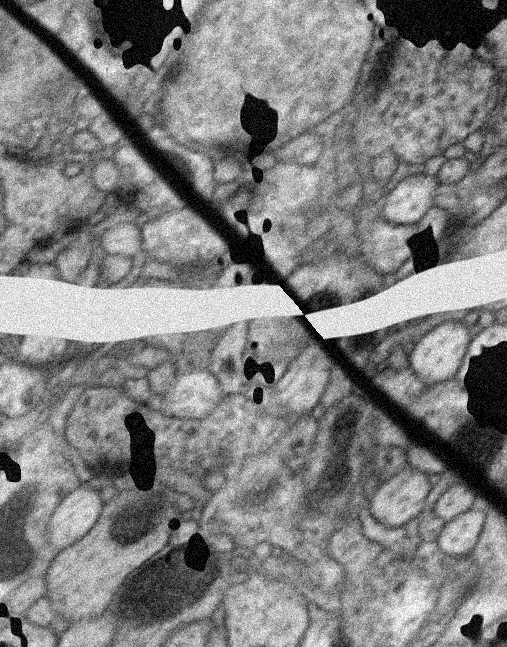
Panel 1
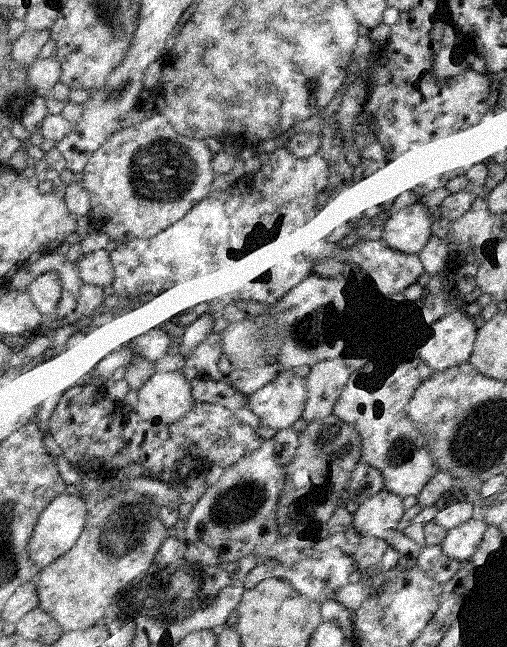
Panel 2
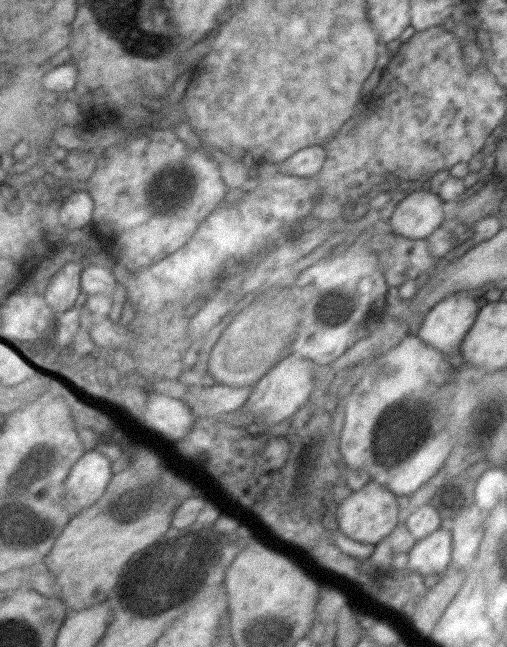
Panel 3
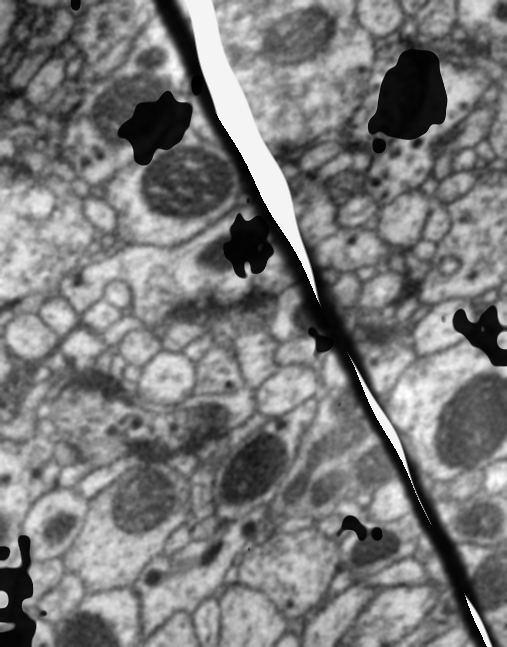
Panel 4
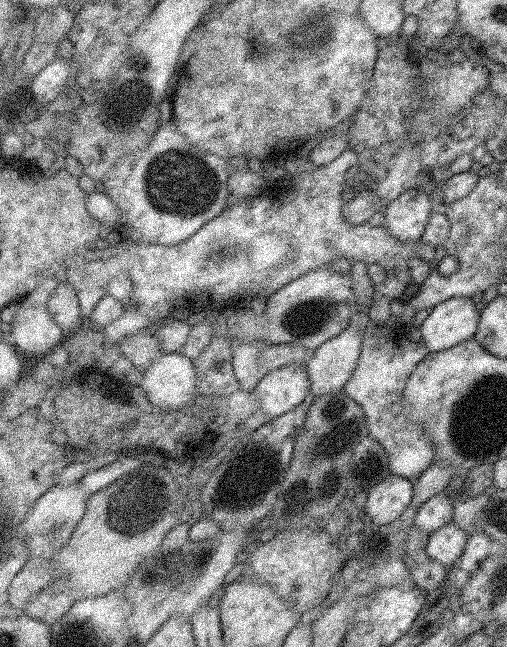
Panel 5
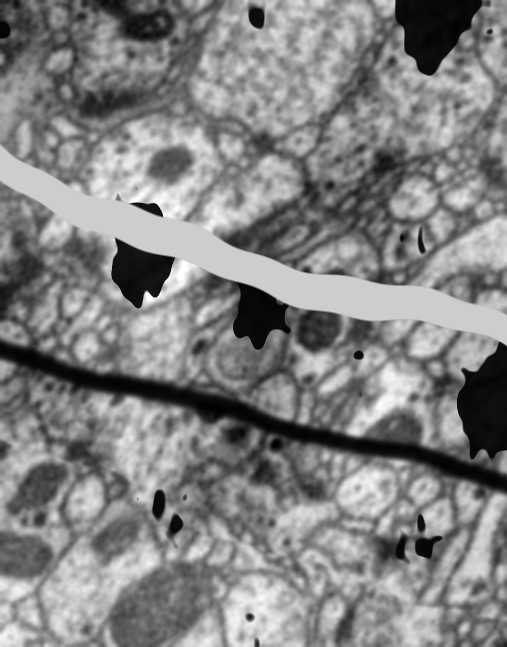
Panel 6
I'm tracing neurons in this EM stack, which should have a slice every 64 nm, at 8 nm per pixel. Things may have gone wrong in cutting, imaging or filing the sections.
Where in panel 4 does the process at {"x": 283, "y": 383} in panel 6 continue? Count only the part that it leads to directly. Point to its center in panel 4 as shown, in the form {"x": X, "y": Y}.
{"x": 292, "y": 386}

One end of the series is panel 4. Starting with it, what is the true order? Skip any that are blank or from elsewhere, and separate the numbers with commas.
4, 5, 2, 1, 3, 6

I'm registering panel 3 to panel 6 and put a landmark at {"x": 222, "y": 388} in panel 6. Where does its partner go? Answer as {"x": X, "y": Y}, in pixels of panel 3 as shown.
{"x": 225, "y": 386}

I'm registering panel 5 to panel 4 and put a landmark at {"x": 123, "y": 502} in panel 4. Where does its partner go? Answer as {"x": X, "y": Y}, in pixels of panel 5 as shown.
{"x": 118, "y": 504}

